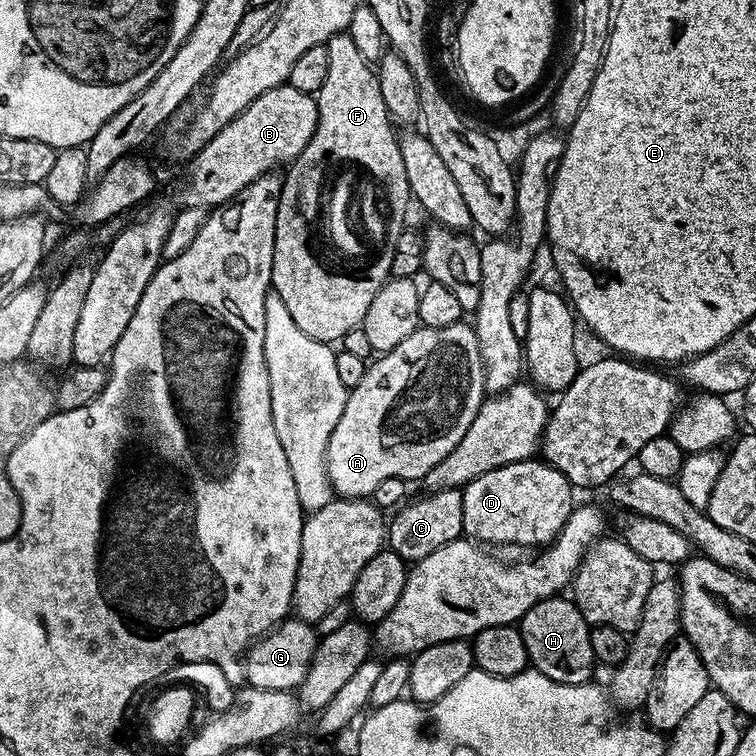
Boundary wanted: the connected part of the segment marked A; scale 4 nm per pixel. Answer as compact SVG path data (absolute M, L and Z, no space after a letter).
M461 322L441 328L423 326L416 328L414 334L410 334L410 338L398 342L398 346L394 346L394 350L377 355L368 364L362 382L358 382L358 386L350 389L348 401L342 410L342 418L338 418L338 426L334 426L334 434L330 434L330 442L326 446L326 474L328 481L332 483L333 493L340 498L358 500L371 497L372 492L378 490L378 482L386 482L386 478L402 478L409 482L423 481L424 476L430 474L430 470L434 470L434 466L438 466L438 462L442 462L442 458L446 458L446 454L450 454L450 450L454 450L454 446L458 446L458 442L462 442L462 434L466 434L466 430L470 430L470 422L474 422L474 414L478 414L485 399L484 363L482 354L478 350L475 327L471 323Z

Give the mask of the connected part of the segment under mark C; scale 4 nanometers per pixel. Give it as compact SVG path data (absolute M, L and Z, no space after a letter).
M443 488L437 492L428 492L425 497L425 500L414 501L413 499L405 503L395 513L397 516L393 520L391 517L386 528L387 547L397 552L406 562L415 562L426 558L426 554L434 554L434 550L446 546L446 542L461 539L464 531L464 519L462 518L464 494L461 489Z

